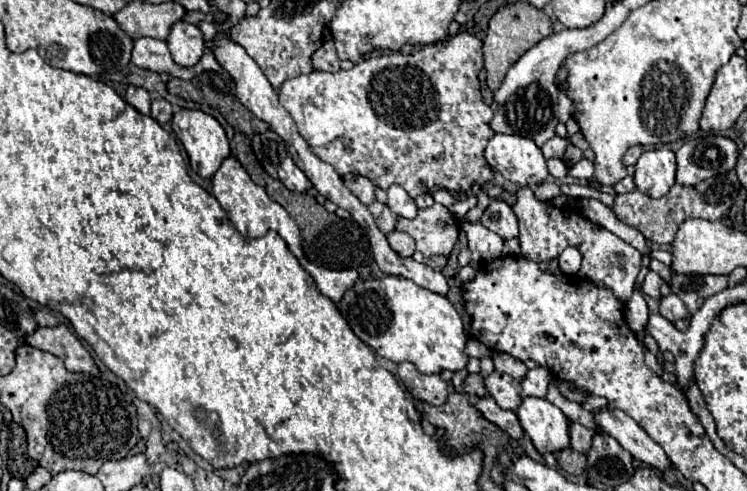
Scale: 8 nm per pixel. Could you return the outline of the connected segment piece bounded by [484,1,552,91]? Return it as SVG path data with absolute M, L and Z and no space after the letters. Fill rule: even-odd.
M526 1L508 3L502 9L498 9L490 17L488 33L484 39L484 67L488 71L488 77L486 77L488 87L496 91L502 85L510 65L514 65L530 47L534 47L538 41L542 41L548 35L552 35L552 21L542 9L536 9Z

